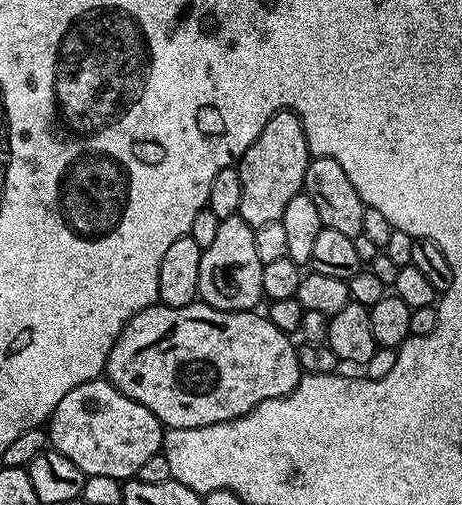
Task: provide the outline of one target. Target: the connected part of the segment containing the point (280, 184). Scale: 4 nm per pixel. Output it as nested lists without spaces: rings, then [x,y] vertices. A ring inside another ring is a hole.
[[[292,110],[276,112],[264,124],[260,136],[252,140],[236,165],[240,172],[240,202],[237,214],[250,226],[261,228],[281,223],[284,208],[292,196],[303,193],[302,181],[312,157],[302,121]]]

